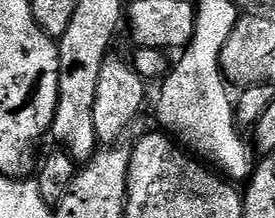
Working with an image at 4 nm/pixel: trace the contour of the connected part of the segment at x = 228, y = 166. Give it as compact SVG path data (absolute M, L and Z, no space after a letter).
M220 55L179 57L170 67L168 76L160 81L159 88L161 97L157 100L157 120L162 125L158 125L190 153L224 173L230 181L248 181L253 174L255 159L244 138L237 133L235 104L231 96L229 100L231 88L221 71Z

